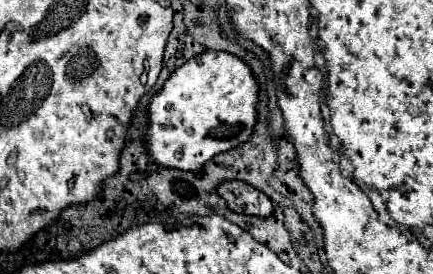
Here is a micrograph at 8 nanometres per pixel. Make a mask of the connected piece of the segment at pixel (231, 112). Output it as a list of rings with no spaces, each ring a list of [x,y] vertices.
[[[203,52],[187,60],[177,68],[165,82],[163,90],[151,98],[149,104],[149,130],[145,134],[151,158],[169,168],[177,170],[199,170],[215,154],[227,152],[243,142],[247,142],[257,124],[257,104],[259,104],[259,82],[253,70],[235,54],[229,52]]]

